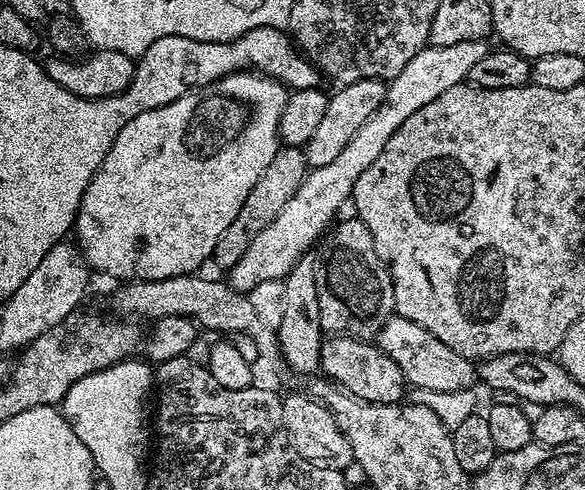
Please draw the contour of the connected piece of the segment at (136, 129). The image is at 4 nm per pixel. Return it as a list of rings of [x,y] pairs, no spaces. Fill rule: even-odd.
[[[252,70],[247,72],[232,72],[230,76],[219,78],[207,86],[188,92],[183,98],[175,98],[173,102],[167,102],[158,108],[147,110],[143,114],[135,114],[123,130],[119,130],[119,138],[111,142],[111,150],[107,150],[107,158],[95,170],[83,198],[79,202],[77,222],[75,225],[75,243],[81,249],[85,263],[94,273],[106,272],[114,276],[117,282],[132,282],[135,280],[162,280],[163,278],[175,278],[176,276],[188,276],[196,273],[197,268],[204,260],[208,261],[215,250],[215,242],[231,226],[235,214],[243,206],[247,194],[255,182],[271,166],[271,158],[279,151],[279,118],[283,118],[283,106],[287,106],[287,98],[290,89],[286,88],[280,80],[274,80],[272,76],[266,76]]]

